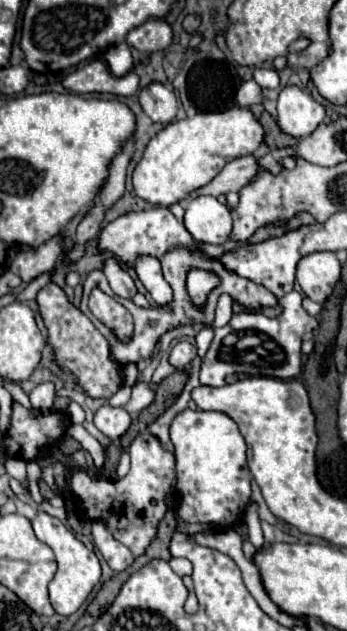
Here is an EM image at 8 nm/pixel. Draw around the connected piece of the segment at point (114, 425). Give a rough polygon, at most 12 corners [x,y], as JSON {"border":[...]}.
{"border":[[102,404],[94,426],[110,440],[118,440],[130,426],[124,408]]}

